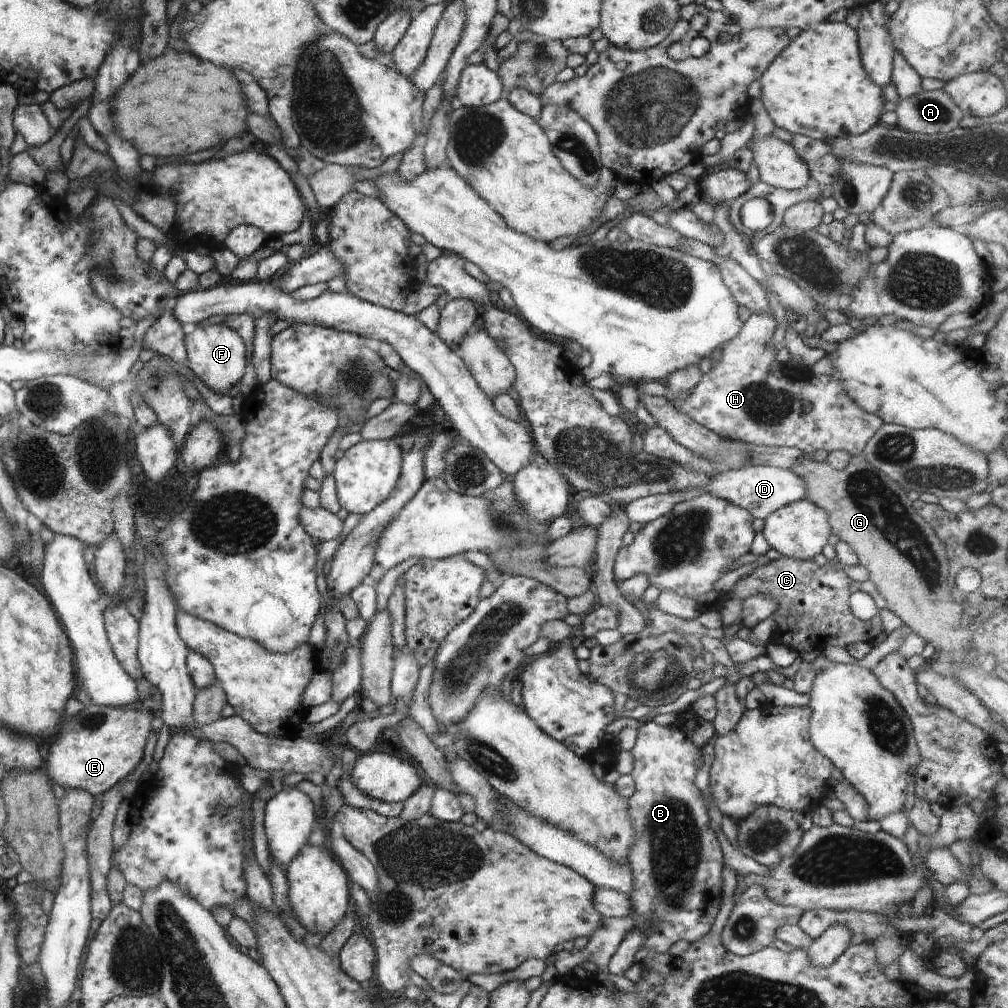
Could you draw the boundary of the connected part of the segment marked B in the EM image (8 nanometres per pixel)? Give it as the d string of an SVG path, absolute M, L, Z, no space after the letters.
M678 718L674 724L668 726L657 725L653 721L646 721L642 723L641 727L637 730L637 739L634 746L631 748L632 754L634 755L634 768L630 772L630 776L635 782L634 794L627 799L629 802L629 813L633 820L635 828L635 843L629 854L629 862L631 870L633 871L633 887L632 890L627 894L631 907L633 908L632 914L636 914L639 917L645 917L646 919L652 920L651 926L645 929L634 929L633 931L627 932L625 937L622 939L618 950L614 953L614 956L609 960L608 970L612 974L625 976L625 970L634 963L634 954L641 948L647 948L650 950L652 955L666 953L670 946L677 940L688 940L693 943L698 939L702 939L715 923L717 912L719 911L722 897L722 868L724 868L724 857L722 855L722 849L720 849L720 843L716 838L716 833L710 828L708 819L708 811L704 807L703 801L700 799L700 790L694 785L694 778L697 771L700 769L697 766L698 752L696 752L696 745L692 743L692 732L686 727L686 724L682 723Z

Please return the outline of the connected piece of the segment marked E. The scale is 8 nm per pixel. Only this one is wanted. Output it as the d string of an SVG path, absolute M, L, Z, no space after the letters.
M138 701L123 707L100 706L87 702L88 708L66 722L62 734L47 748L48 776L62 787L80 787L95 797L132 773L141 762L146 740L152 731L153 714Z

